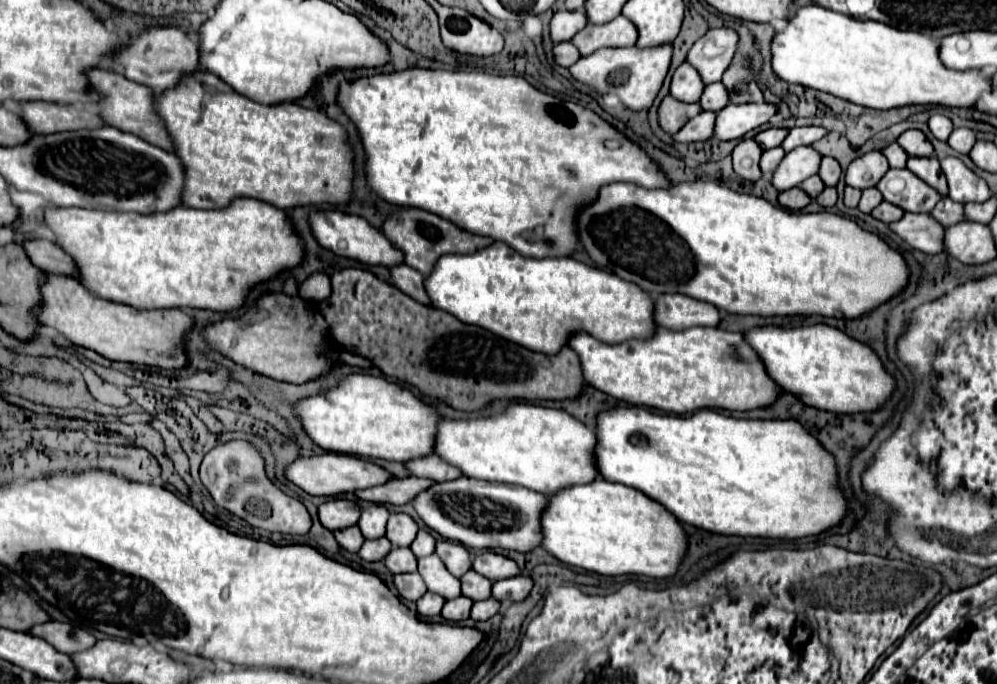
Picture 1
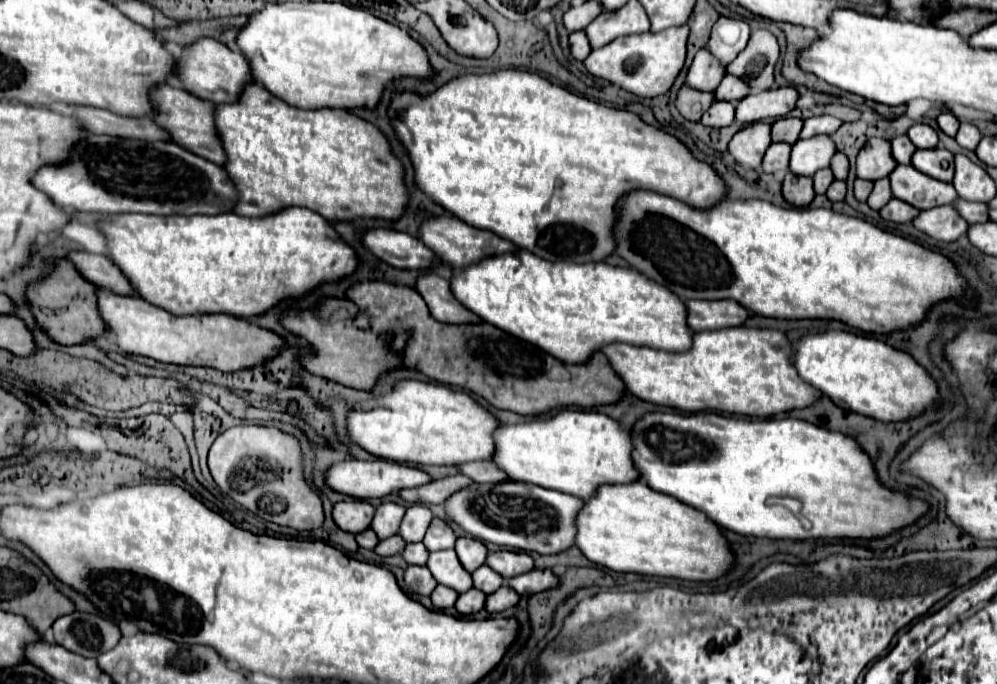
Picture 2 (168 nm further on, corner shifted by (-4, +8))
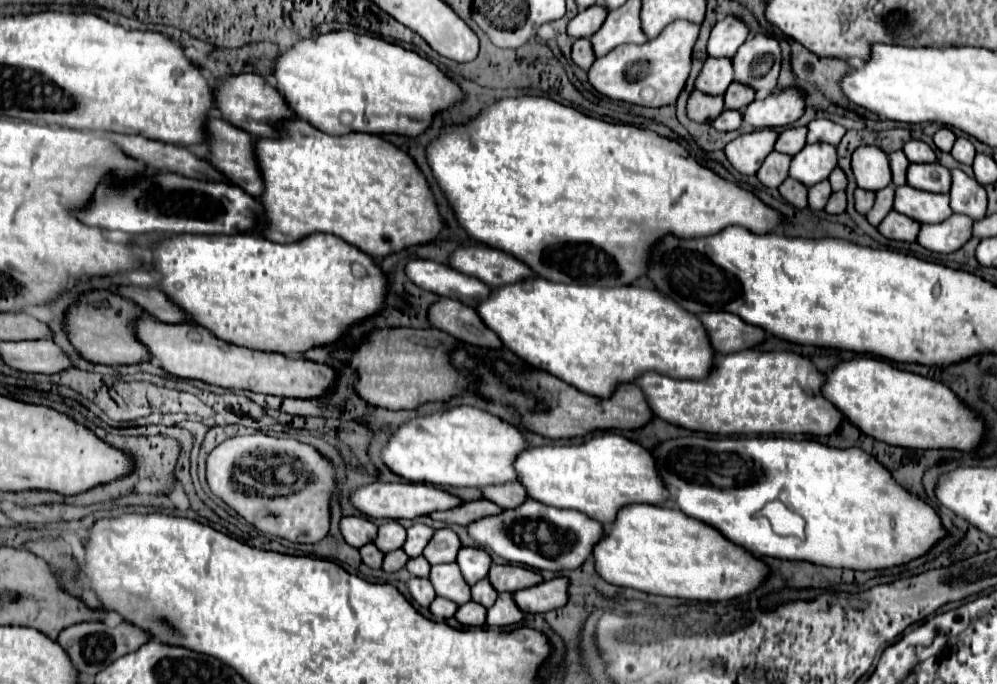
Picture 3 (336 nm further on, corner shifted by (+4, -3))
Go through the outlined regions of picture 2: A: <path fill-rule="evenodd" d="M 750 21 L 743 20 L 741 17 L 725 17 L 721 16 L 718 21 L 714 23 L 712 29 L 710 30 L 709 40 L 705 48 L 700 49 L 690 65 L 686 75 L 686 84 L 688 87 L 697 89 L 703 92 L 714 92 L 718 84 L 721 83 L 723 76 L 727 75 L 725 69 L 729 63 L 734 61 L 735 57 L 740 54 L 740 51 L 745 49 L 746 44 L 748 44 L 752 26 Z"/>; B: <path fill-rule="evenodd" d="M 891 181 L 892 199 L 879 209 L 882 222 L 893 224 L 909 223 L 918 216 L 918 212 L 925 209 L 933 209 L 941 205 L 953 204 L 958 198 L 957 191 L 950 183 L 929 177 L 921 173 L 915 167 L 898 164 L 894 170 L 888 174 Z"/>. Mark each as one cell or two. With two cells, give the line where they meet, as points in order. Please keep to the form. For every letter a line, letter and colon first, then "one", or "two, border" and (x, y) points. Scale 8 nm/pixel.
A: two, border (705, 47), (715, 58), (724, 68)
B: two, border (892, 196), (904, 200), (919, 210)

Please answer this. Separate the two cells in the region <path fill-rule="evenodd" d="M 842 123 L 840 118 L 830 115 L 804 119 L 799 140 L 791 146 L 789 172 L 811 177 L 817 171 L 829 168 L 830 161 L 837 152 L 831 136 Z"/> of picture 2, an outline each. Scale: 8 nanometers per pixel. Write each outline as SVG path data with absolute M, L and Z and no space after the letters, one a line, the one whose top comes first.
M830 115L810 117L803 120L802 130L800 130L799 139L808 139L815 135L826 134L832 136L838 131L843 121L840 118Z
M826 134L799 139L791 147L789 172L805 177L811 177L817 171L829 168L830 161L837 152L831 136Z

